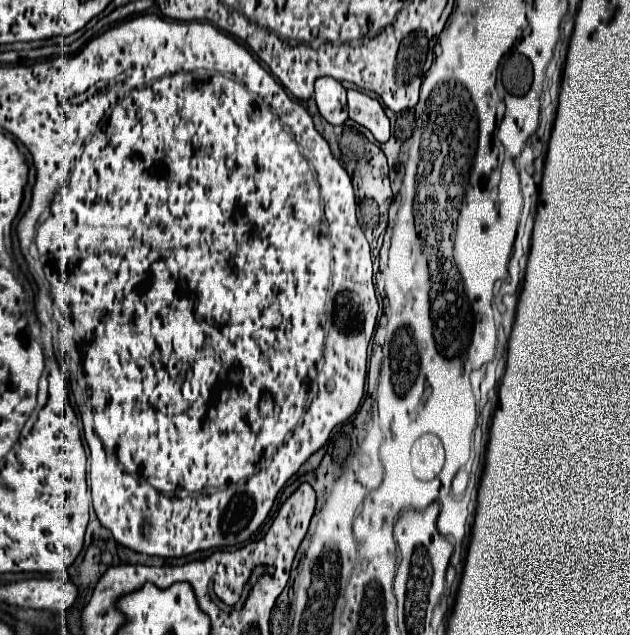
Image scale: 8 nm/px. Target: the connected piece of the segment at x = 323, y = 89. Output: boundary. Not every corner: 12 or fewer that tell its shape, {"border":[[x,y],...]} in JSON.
{"border":[[337,79],[315,81],[315,101],[327,123],[347,121],[347,91]]}

